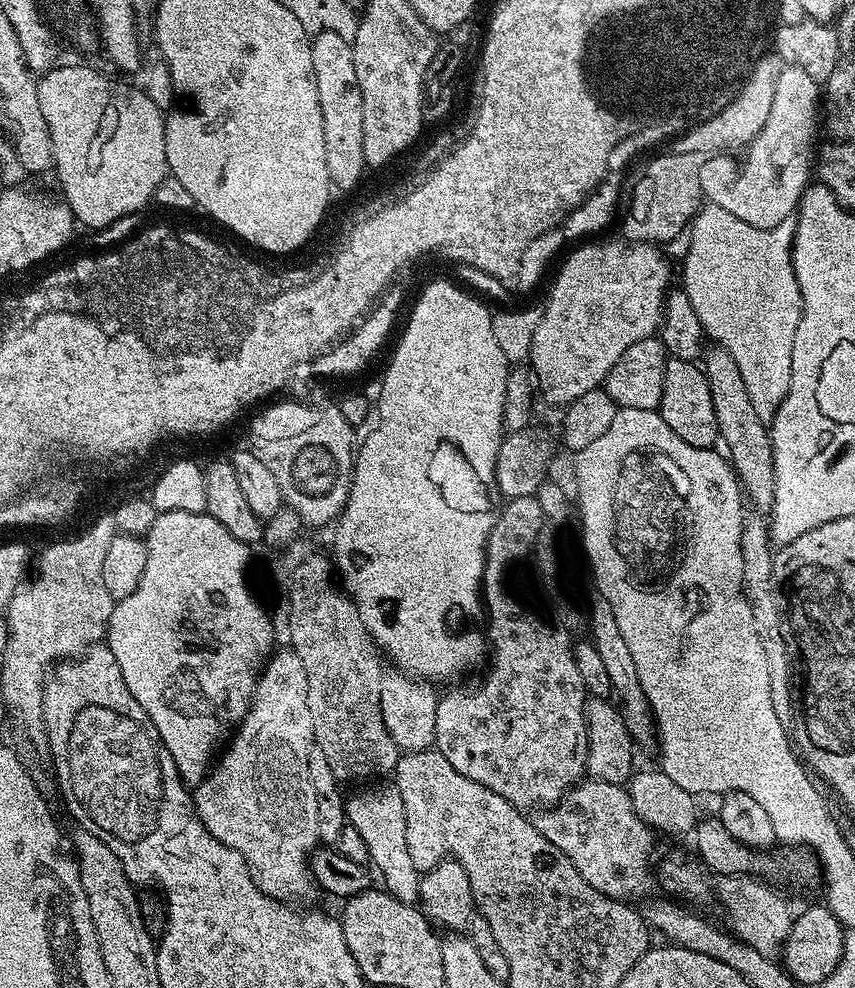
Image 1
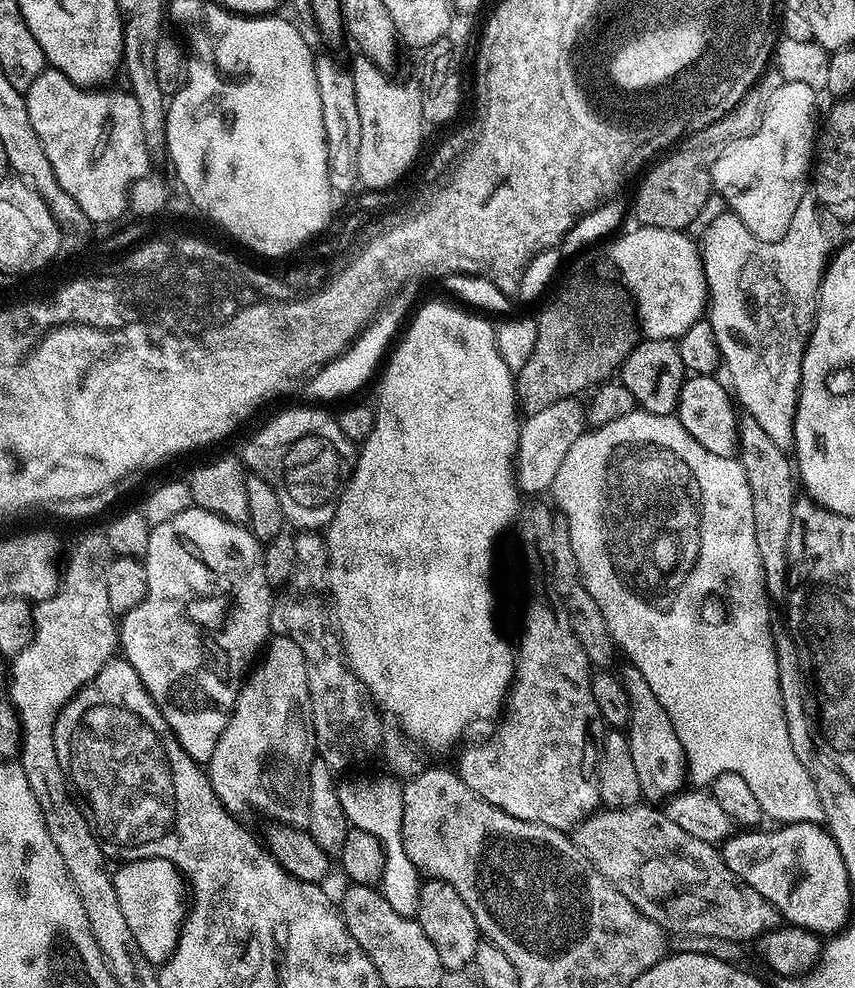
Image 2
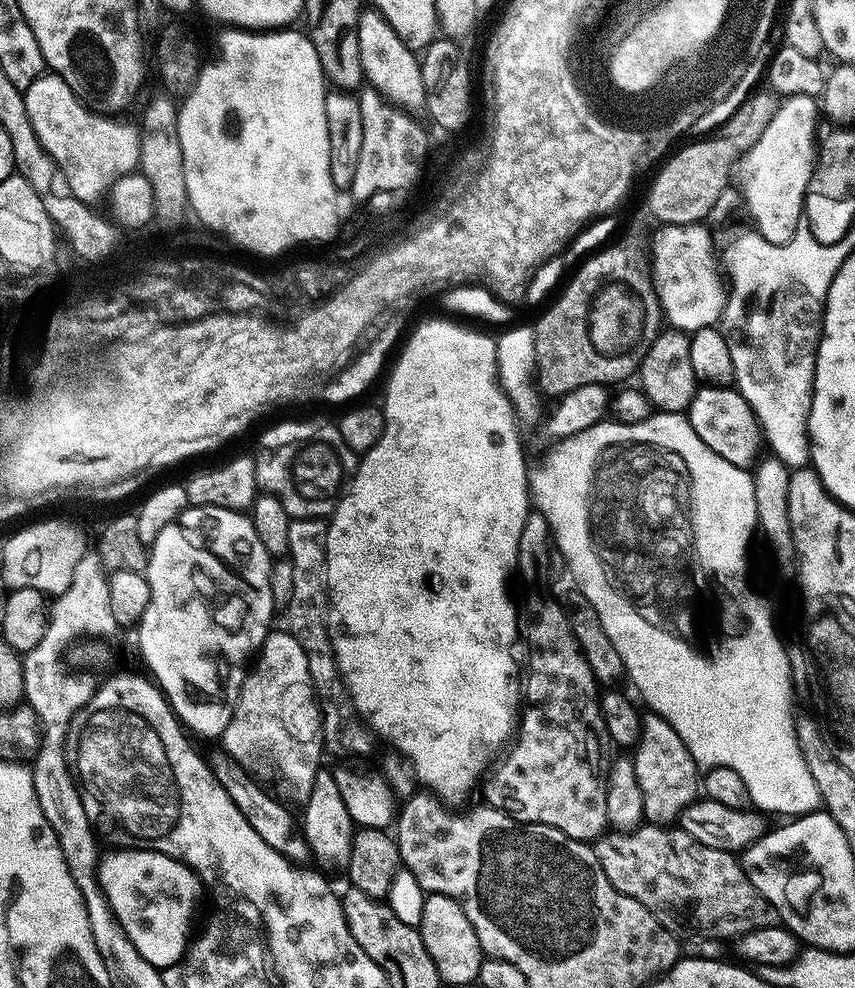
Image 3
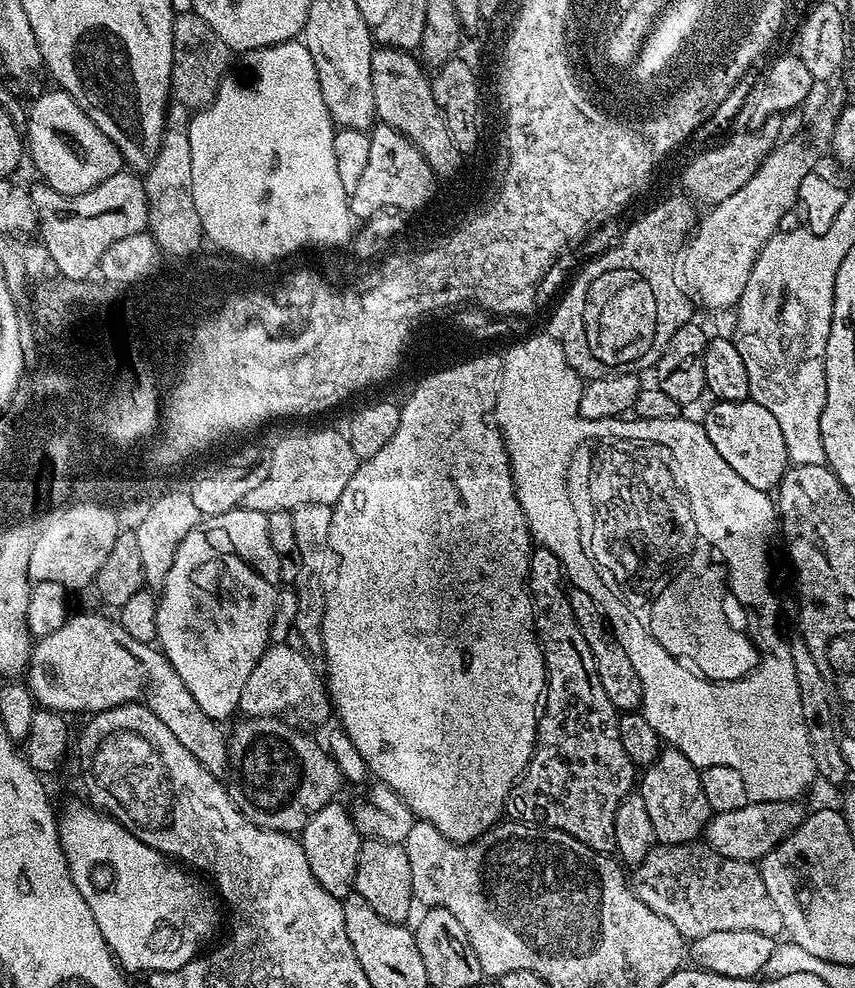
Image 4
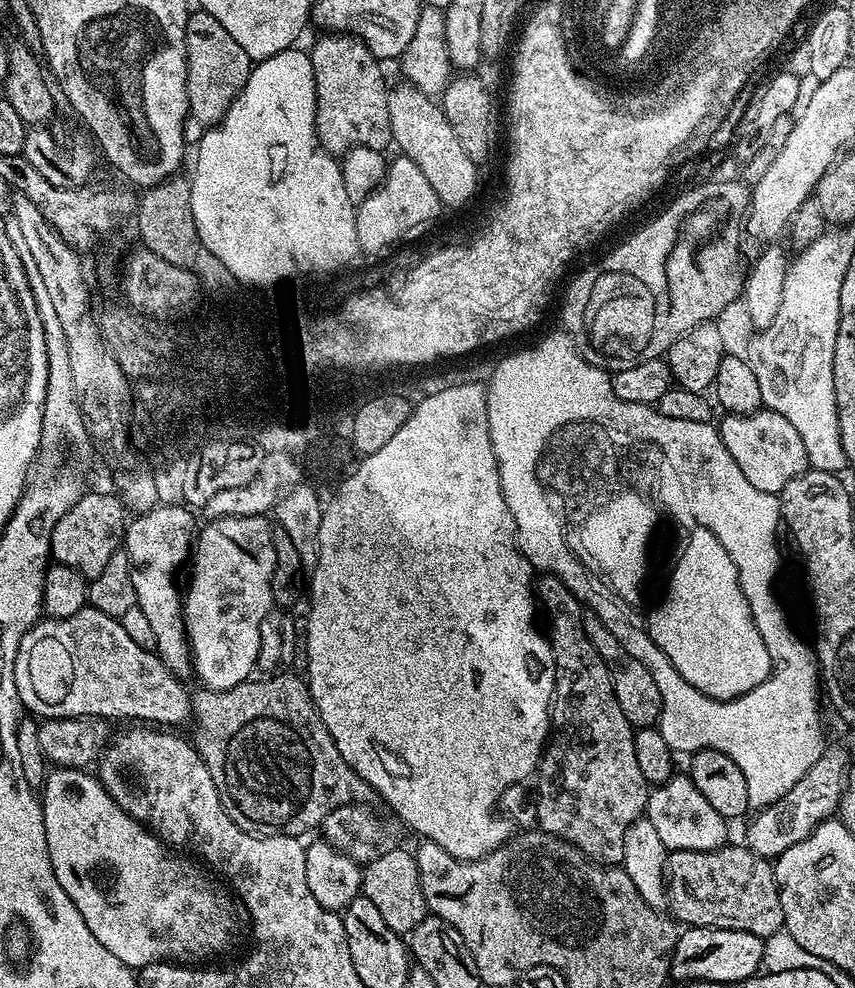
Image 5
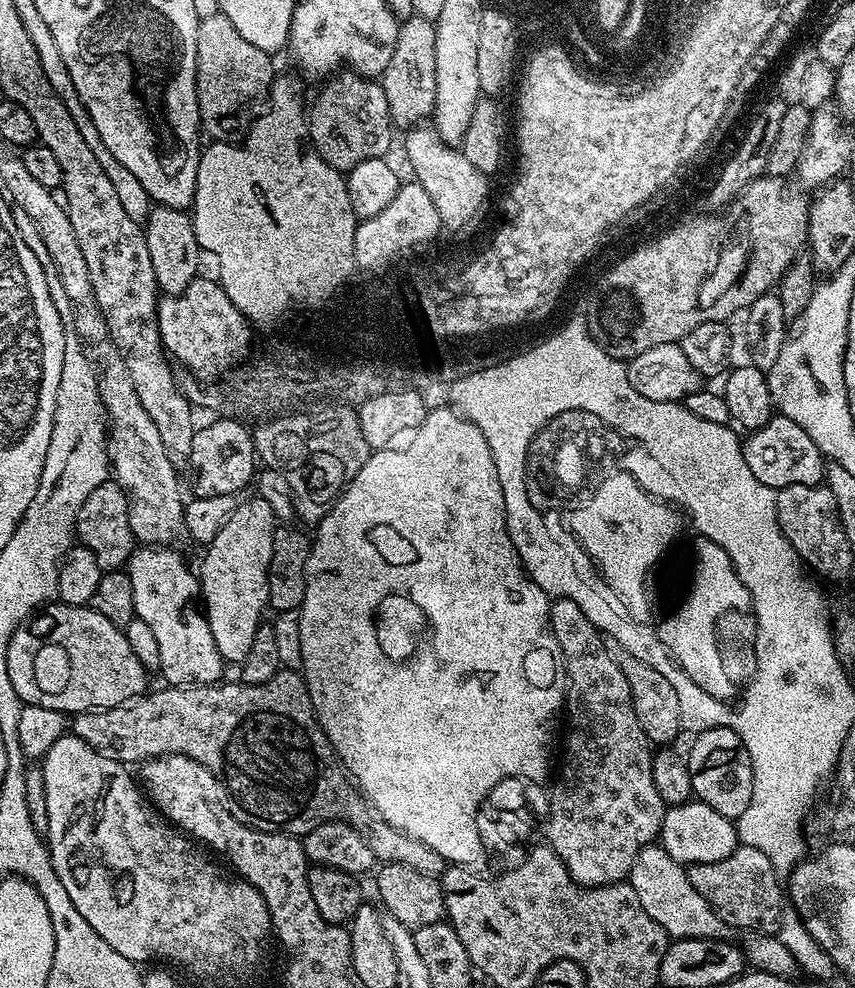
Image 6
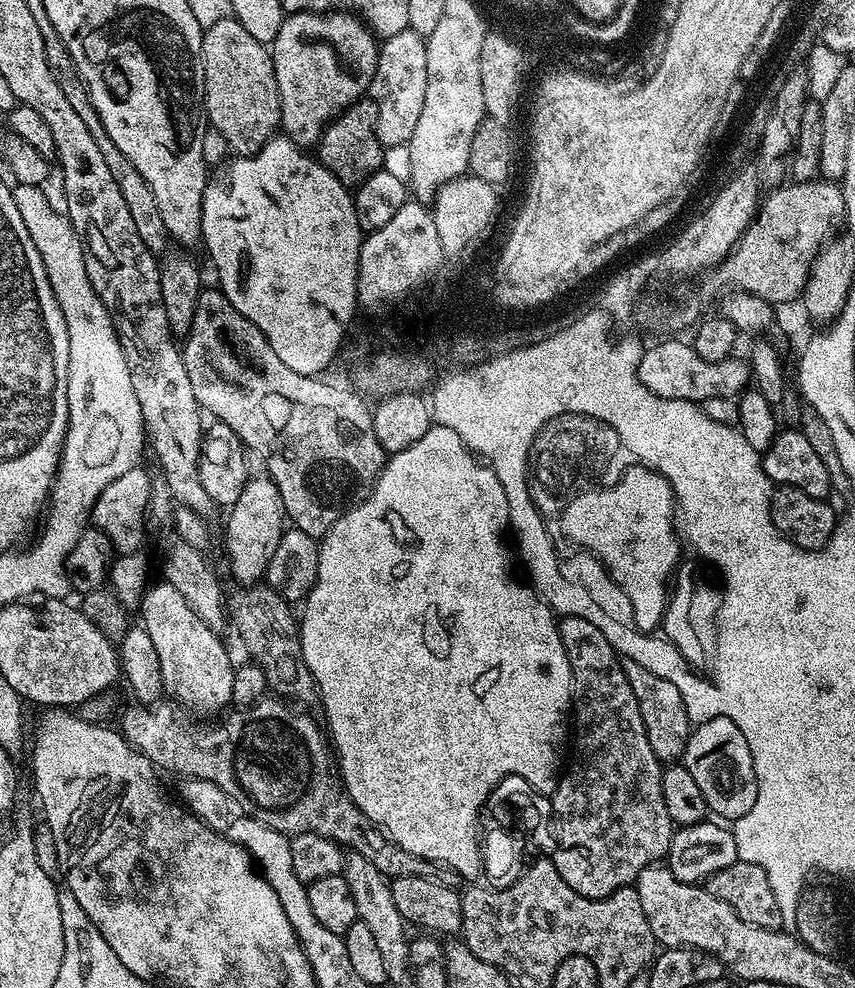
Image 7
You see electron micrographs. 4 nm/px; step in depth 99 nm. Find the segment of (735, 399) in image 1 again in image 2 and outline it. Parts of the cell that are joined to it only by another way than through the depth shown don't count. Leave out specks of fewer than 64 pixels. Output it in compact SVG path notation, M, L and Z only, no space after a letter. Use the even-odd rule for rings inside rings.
M744 414L737 419L738 459L750 486L750 506L754 510L754 542L758 542L760 570L764 574L765 589L773 597L788 595L788 535L792 521L792 505L798 499L794 483L794 464L789 453L779 448L758 426L753 416Z

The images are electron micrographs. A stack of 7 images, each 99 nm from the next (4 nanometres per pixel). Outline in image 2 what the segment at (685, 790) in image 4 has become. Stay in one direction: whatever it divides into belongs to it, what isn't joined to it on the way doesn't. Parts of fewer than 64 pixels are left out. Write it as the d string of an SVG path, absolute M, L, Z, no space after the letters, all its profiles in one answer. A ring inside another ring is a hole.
M625 663L618 675L624 681L626 698L630 706L630 718L626 735L630 746L630 758L634 758L634 771L638 774L638 786L641 797L648 802L664 802L668 797L676 795L686 784L688 760L684 756L682 742L678 742L678 734L670 722L670 714L654 698L654 690L633 664Z

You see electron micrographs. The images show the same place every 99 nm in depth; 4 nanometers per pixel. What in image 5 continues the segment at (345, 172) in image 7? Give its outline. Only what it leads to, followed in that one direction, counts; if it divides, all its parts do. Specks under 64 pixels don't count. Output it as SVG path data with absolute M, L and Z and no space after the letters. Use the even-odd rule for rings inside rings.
M324 34L310 48L316 83L316 133L326 151L343 157L358 146L384 152L392 144L389 81L384 81L381 61L362 40L351 34Z

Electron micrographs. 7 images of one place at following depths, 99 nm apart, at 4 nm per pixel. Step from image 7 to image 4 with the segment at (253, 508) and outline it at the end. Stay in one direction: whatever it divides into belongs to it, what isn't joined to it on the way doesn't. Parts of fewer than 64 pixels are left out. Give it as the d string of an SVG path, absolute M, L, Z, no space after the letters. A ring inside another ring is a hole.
M241 506L230 510L226 514L218 514L217 516L201 519L200 523L194 526L194 530L190 530L186 534L186 538L182 538L182 542L174 554L174 564L170 566L170 574L166 574L166 582L162 585L162 591L158 596L156 606L156 640L158 641L160 651L163 652L164 657L170 662L170 666L174 666L174 670L178 670L178 678L182 678L182 682L186 682L186 690L190 690L190 694L194 694L194 702L198 702L198 706L202 706L202 711L211 720L224 722L224 719L232 711L235 713L239 709L242 686L246 686L246 678L250 678L250 670L254 670L258 658L262 658L262 654L270 646L272 634L271 619L274 617L275 603L278 600L281 589L280 559L274 550L274 546L270 546L268 513L250 510Z

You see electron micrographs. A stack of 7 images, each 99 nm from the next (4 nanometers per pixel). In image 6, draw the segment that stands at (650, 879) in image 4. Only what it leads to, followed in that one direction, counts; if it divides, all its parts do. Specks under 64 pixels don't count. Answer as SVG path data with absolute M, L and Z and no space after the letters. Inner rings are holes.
M737 846L722 862L702 862L687 869L690 886L710 902L710 906L723 918L729 929L741 928L744 934L776 934L780 930L780 917L786 907L786 892L775 866L762 854Z

